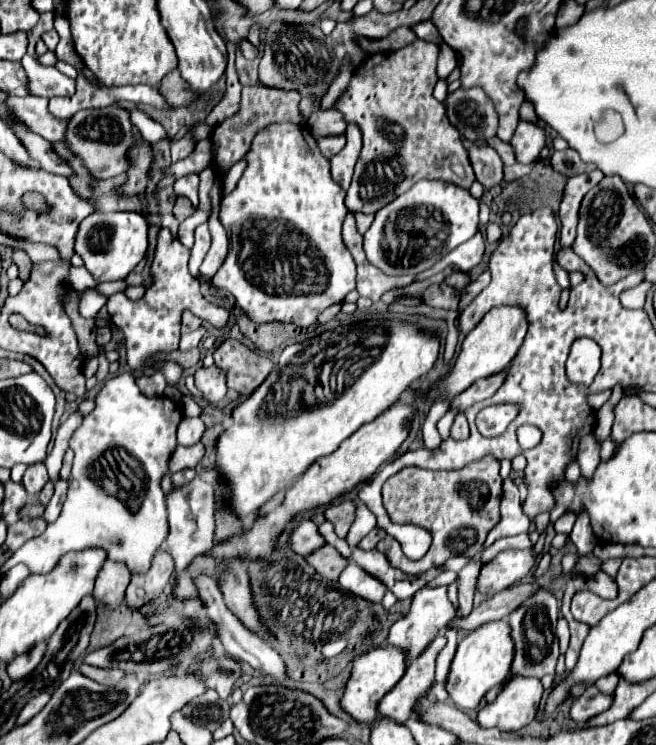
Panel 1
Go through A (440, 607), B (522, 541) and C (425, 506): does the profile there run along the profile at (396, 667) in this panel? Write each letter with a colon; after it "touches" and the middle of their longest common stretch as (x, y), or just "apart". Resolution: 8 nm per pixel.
A: touches (398, 648)
B: apart
C: apart

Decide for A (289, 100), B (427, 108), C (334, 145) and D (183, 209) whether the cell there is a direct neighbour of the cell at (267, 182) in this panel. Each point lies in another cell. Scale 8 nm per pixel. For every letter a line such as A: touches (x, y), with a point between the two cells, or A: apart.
A: touches (266, 127)
B: touches (344, 201)
C: touches (320, 150)
D: apart

